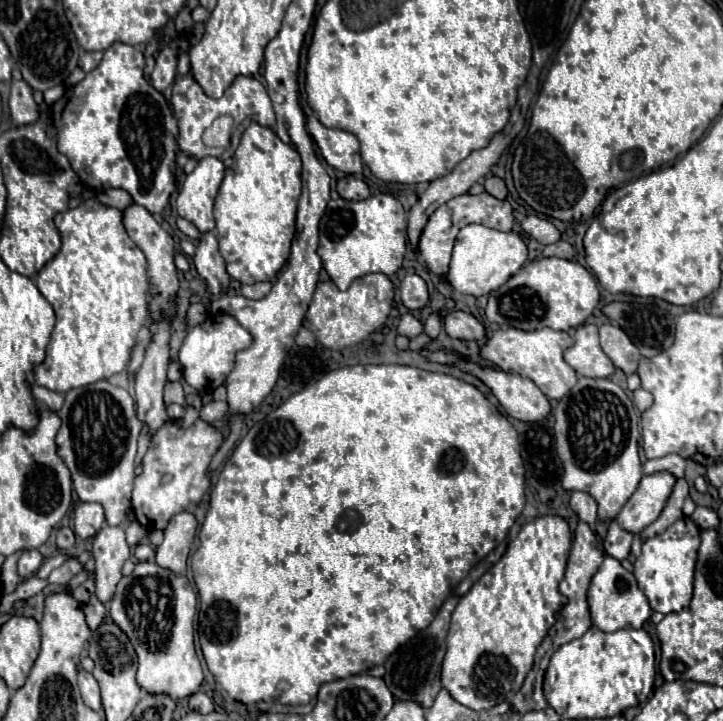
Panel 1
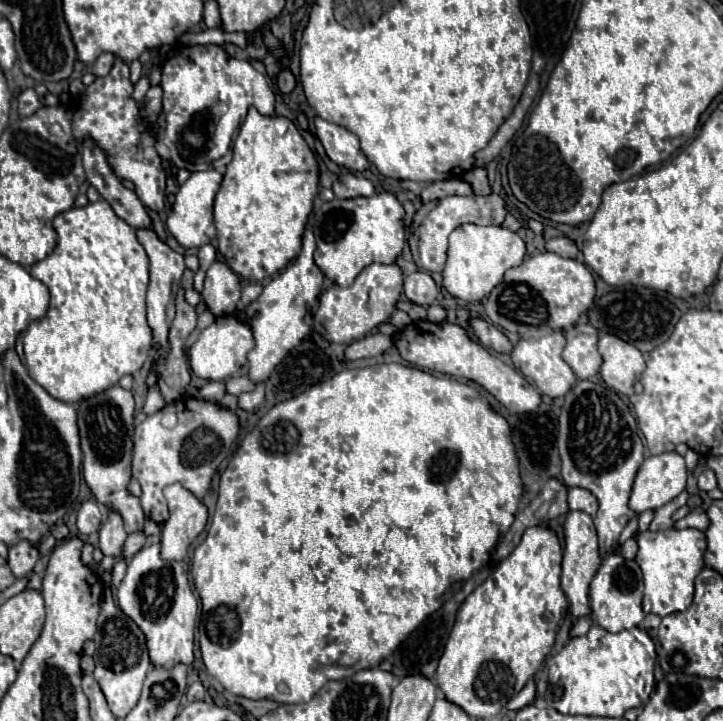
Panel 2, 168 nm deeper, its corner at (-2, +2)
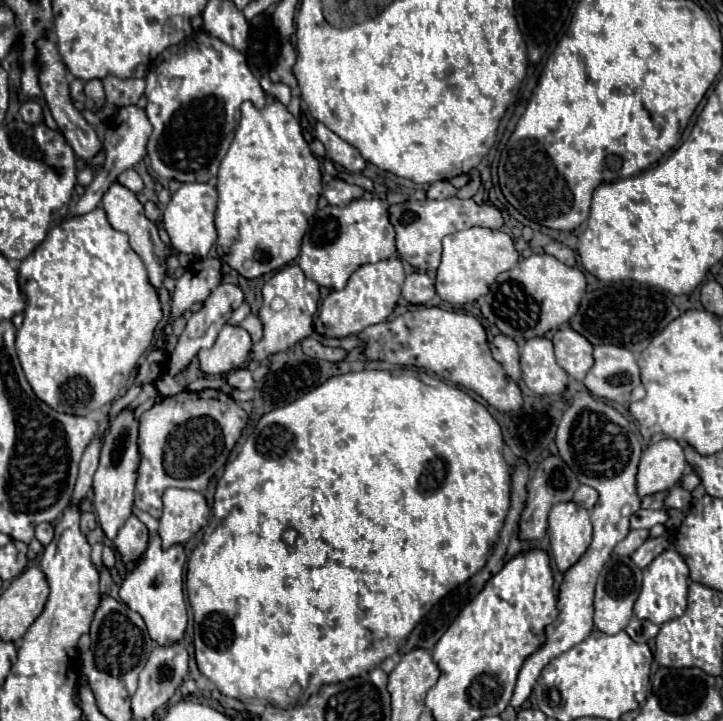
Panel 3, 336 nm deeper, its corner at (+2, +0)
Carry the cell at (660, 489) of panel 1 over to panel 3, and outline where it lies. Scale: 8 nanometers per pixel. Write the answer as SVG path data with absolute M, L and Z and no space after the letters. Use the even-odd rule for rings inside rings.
M666 438L648 446L638 466L636 476L638 496L644 498L674 488L680 482L684 468L686 458L676 440Z

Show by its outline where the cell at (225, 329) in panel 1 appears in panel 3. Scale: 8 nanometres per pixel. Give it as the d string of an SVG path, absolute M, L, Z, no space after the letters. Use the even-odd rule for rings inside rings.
M226 324L220 330L214 346L208 350L200 350L196 354L200 372L212 376L230 374L232 370L238 370L248 360L250 348L252 348L250 334L240 326Z

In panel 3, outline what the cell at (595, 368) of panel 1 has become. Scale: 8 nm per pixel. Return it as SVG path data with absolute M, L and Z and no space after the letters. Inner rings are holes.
M562 326L560 330L556 330L552 342L556 350L556 362L566 370L566 374L574 380L584 380L586 372L594 364L592 344L570 326Z

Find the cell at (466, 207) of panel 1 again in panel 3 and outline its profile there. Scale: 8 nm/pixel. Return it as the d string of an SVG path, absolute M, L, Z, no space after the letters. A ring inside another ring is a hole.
M444 198L444 200L426 200L422 204L396 204L390 206L390 222L396 228L396 248L400 252L400 258L410 262L420 272L434 272L440 264L440 252L442 252L442 238L450 232L458 232L472 226L484 226L484 228L500 228L502 214L496 206L490 204L476 204L474 200L462 200L462 198Z

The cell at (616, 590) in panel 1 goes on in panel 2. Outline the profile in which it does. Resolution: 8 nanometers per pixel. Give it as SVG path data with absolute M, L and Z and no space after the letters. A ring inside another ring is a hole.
M610 554L602 562L590 584L590 604L598 626L606 628L608 632L636 628L644 620L642 590L644 590L644 582L642 582L640 566L634 560L626 560L620 554Z

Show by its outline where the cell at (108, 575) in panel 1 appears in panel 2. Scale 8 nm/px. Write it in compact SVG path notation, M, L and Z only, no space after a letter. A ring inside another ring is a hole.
M108 512L106 522L100 528L100 550L104 554L118 554L122 550L122 544L126 540L126 532L124 532L124 522L122 516L118 512Z

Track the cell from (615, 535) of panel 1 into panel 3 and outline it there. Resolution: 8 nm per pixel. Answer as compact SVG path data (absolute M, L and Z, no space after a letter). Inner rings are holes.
M638 510L634 516L630 518L630 528L638 530L638 528L652 528L656 524L664 524L668 520L668 512L664 510Z

